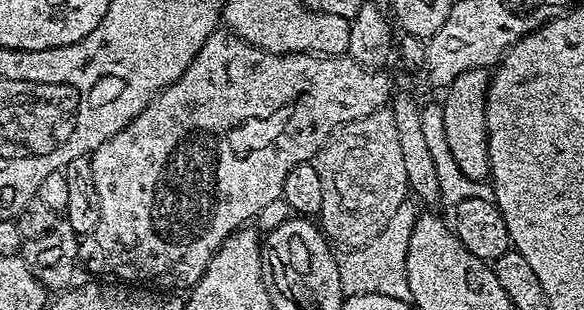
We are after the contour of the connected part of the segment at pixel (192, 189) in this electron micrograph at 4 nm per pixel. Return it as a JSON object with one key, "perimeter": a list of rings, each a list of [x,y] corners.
{"perimeter":[[[216,30],[197,50],[197,58],[189,62],[189,70],[177,78],[167,88],[162,88],[156,96],[113,138],[93,153],[90,153],[93,166],[93,182],[97,185],[97,194],[101,198],[101,218],[97,218],[97,226],[88,236],[79,241],[79,264],[87,267],[95,278],[114,278],[119,282],[138,282],[143,286],[154,286],[159,290],[190,290],[205,274],[212,254],[223,245],[233,232],[239,231],[258,212],[266,210],[270,204],[279,204],[285,178],[289,170],[298,164],[314,161],[315,155],[329,138],[333,130],[342,124],[357,122],[357,118],[365,118],[377,110],[388,107],[392,100],[393,87],[388,73],[383,70],[365,68],[352,56],[324,56],[314,52],[269,52],[265,48],[255,48],[247,40],[242,40],[230,30]]]}

